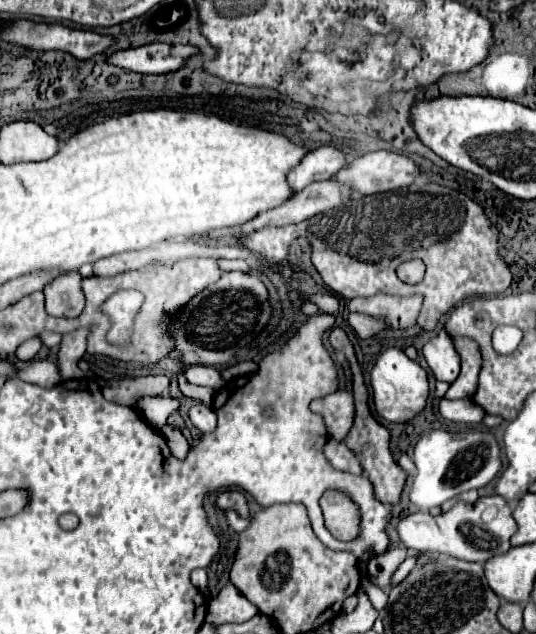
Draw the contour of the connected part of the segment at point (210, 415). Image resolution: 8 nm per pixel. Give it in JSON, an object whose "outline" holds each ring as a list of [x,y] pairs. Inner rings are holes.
{"outline":[[[194,404],[190,408],[190,418],[200,432],[212,432],[216,428],[216,414],[208,404]]]}

